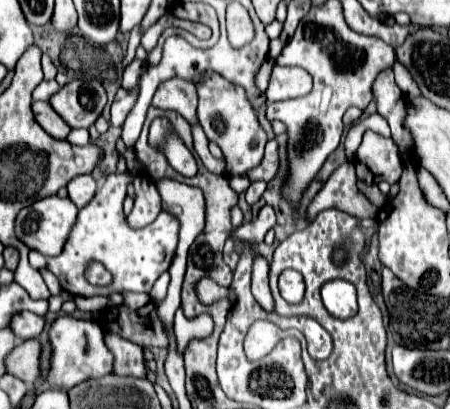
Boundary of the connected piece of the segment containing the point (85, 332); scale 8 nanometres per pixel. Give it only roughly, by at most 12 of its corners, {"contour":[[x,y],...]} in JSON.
{"contour":[[92,319],[50,327],[52,371],[36,389],[74,387],[114,373]]}

